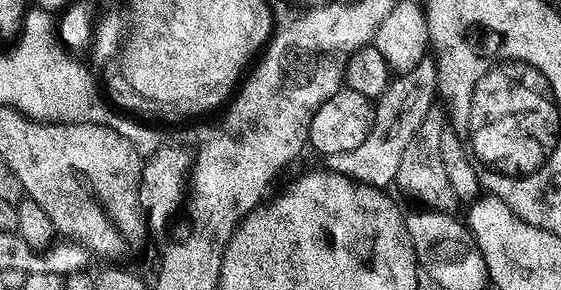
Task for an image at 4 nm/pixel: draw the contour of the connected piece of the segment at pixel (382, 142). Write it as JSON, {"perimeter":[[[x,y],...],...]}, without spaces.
{"perimeter":[[[425,57],[406,74],[396,75],[379,99],[375,100],[372,132],[366,141],[362,141],[362,145],[350,153],[327,156],[327,166],[340,175],[349,175],[371,187],[391,188],[396,181],[398,165],[402,162],[402,153],[406,153],[406,145],[410,145],[410,140],[418,133],[418,125],[422,125],[426,113],[430,113],[437,99],[436,65],[431,58]]]}

